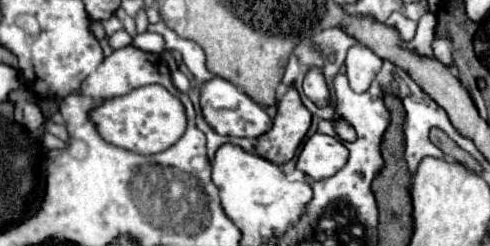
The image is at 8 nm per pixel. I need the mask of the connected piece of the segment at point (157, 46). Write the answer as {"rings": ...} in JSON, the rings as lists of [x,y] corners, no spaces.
{"rings":[[[143,32],[139,36],[133,38],[133,46],[141,48],[145,52],[153,52],[153,54],[161,54],[165,50],[165,40],[161,34],[155,32]]]}

